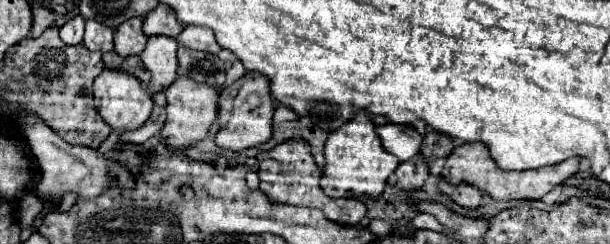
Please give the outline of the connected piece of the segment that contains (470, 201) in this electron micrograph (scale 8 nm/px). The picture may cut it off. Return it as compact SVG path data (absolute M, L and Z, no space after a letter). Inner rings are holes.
M440 178L440 190L452 198L452 202L456 202L458 206L462 208L468 208L468 210L476 210L484 204L482 200L482 194L478 188L474 186L468 186L468 184L462 184L462 186L450 186L444 178Z

